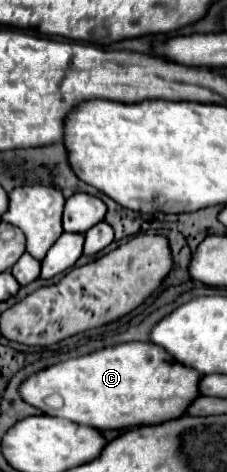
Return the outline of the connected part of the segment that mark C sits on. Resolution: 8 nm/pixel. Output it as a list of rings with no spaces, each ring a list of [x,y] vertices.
[[[126,342],[42,368],[28,376],[20,384],[18,392],[26,404],[40,408],[48,416],[58,416],[96,430],[124,430],[136,424],[160,424],[160,420],[182,416],[184,408],[198,396],[196,380],[200,380],[200,372],[192,372],[190,368],[172,364],[172,360],[168,360],[168,356],[160,352],[160,348],[152,348],[152,344],[148,342]]]

